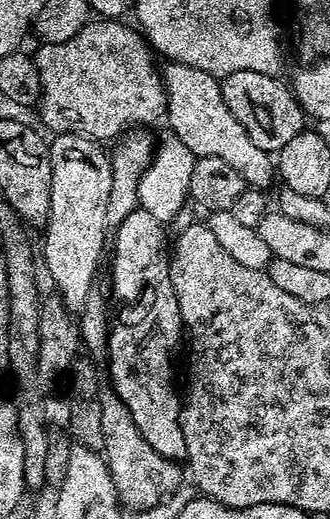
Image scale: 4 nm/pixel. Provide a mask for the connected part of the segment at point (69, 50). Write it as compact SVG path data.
M103 17L93 18L91 21L84 24L84 28L78 33L74 33L74 37L70 37L68 41L61 43L40 43L37 46L37 51L34 51L36 60L36 68L38 69L38 77L40 78L40 98L38 100L38 108L40 107L40 119L46 126L52 130L52 133L63 133L73 131L76 135L89 135L94 140L109 141L115 140L117 137L124 134L125 131L137 125L152 125L156 118L165 114L168 106L168 95L164 92L164 81L161 72L158 70L158 63L154 58L154 52L145 36L141 34L135 26L127 27L127 22L118 19L105 19Z

